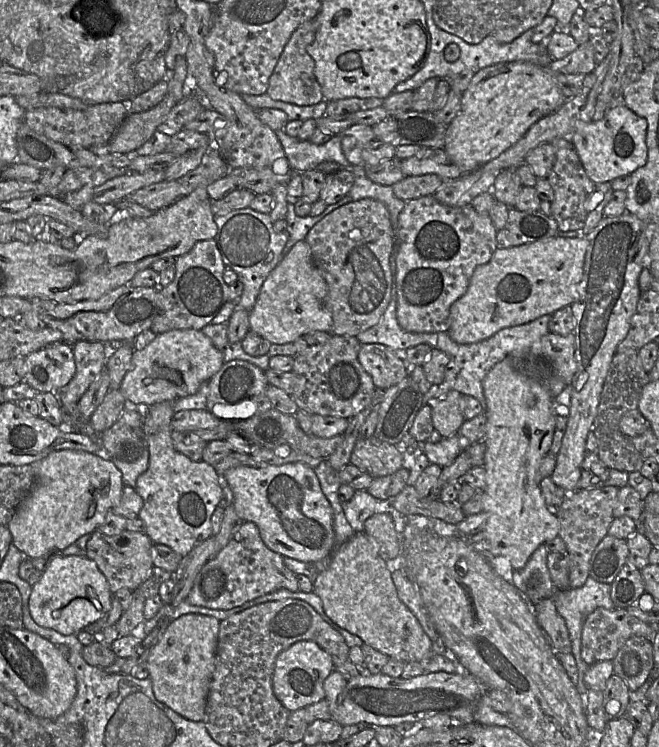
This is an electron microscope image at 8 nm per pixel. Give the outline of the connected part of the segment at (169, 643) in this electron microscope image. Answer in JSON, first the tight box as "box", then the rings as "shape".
{"box":[147,615,220,721],"shape":[[[182,615],[167,626],[147,660],[156,699],[191,721],[204,719],[210,682],[215,671],[219,625],[220,621],[210,615]]]}

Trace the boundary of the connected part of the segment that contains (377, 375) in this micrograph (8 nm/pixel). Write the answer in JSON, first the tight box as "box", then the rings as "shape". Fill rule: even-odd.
{"box":[358,344,410,390],"shape":[[[362,344],[358,361],[371,376],[376,388],[386,390],[410,375],[402,355],[382,344]]]}

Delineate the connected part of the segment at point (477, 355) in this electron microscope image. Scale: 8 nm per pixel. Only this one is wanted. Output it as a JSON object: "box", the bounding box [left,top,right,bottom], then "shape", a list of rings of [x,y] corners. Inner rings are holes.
{"box":[432,314,551,412],"shape":[[[551,314],[543,315],[526,324],[503,328],[498,332],[496,332],[491,337],[472,344],[458,344],[450,338],[447,332],[438,332],[437,348],[445,352],[449,356],[450,361],[446,366],[444,380],[441,384],[438,385],[437,391],[435,392],[432,398],[437,398],[450,390],[455,390],[461,393],[462,395],[470,395],[476,398],[483,405],[483,412],[484,412],[485,397],[482,387],[482,381],[486,376],[486,374],[495,364],[505,359],[509,359],[509,361],[511,361],[512,363],[512,366],[516,370],[518,370],[518,363],[520,364],[520,361],[524,360],[525,355],[528,353],[532,344],[538,341],[542,336],[549,333],[548,323],[550,319],[551,319]]]}

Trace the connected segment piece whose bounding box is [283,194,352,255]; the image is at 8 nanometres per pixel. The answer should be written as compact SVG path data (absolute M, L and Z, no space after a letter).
M347 194L342 200L334 204L328 205L325 211L320 215L308 215L306 217L297 216L295 213L294 205L288 203L286 215L286 221L288 225L286 231L288 233L288 240L283 250L283 255L286 255L298 241L306 240L306 237L311 228L319 221L321 221L324 217L351 201L352 200Z

